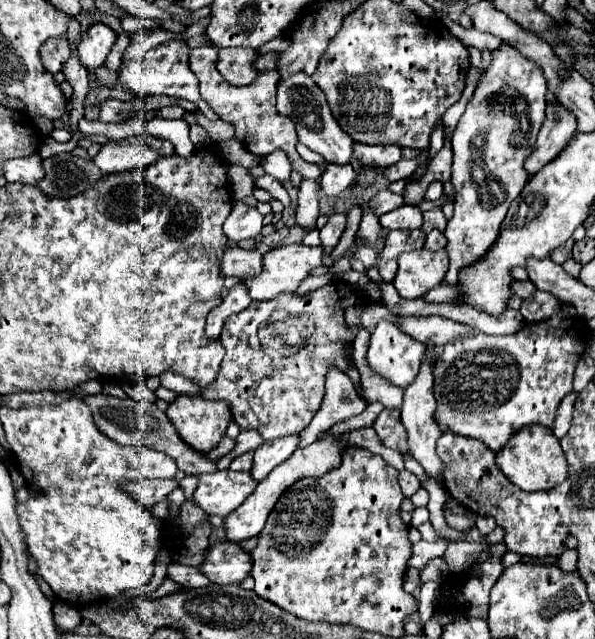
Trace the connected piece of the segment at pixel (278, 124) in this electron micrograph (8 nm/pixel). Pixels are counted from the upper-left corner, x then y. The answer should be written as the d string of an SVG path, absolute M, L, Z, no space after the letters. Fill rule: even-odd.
M202 47L202 49L192 49L190 53L190 67L196 73L198 81L200 81L200 95L202 99L216 111L216 115L234 125L234 139L240 141L250 153L258 155L258 157L266 157L272 151L280 149L288 155L292 171L300 173L302 179L320 179L322 171L318 165L306 163L298 151L296 151L296 131L294 131L294 123L292 119L286 119L282 115L278 115L276 111L276 85L278 85L278 55L276 53L266 53L260 55L254 61L254 69L258 71L258 77L248 83L248 85L232 85L228 83L220 71L216 69L218 63L218 51L214 47Z

